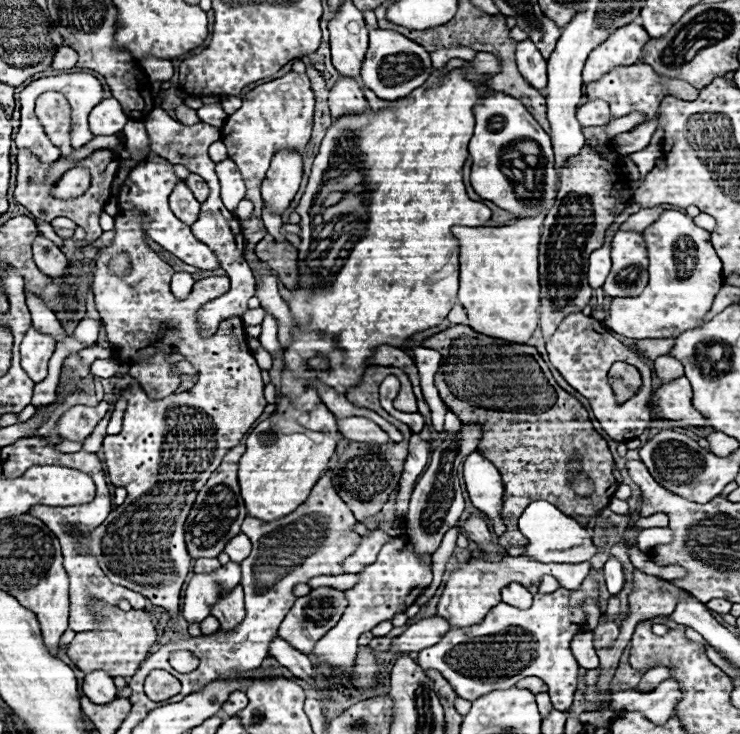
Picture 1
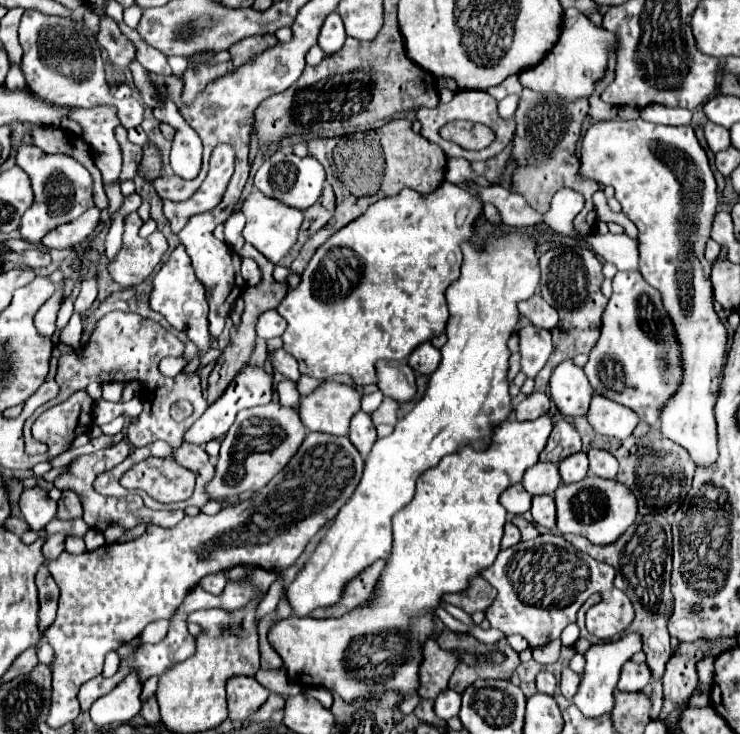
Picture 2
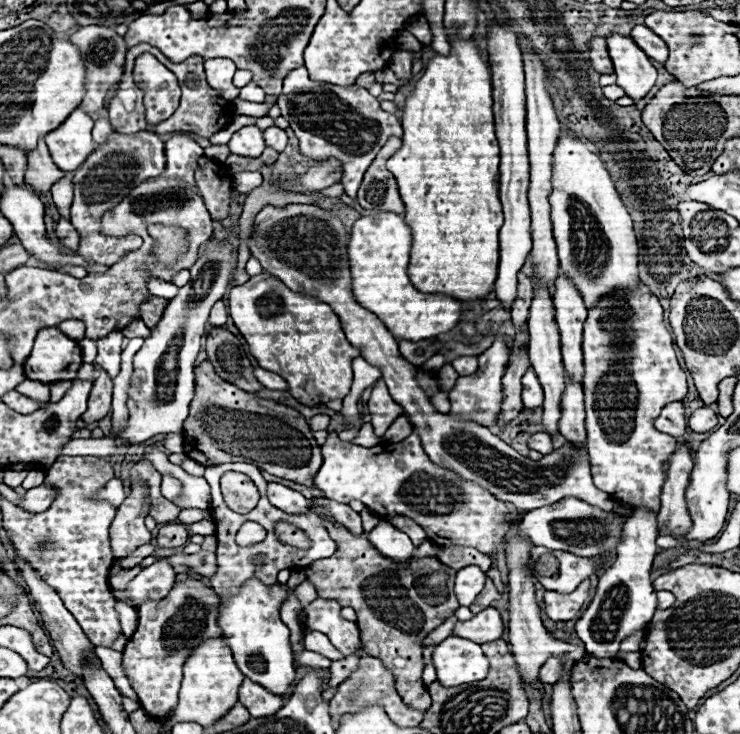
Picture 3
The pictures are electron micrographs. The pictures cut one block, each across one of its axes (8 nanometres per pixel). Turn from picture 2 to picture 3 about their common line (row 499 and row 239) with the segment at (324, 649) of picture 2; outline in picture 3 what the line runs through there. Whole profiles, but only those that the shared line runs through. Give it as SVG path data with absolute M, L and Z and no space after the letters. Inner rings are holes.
M450 36L450 52L446 56L432 52L432 58L428 60L422 78L414 84L414 90L406 96L404 108L402 108L402 148L388 158L386 166L398 180L398 188L406 206L406 222L412 228L412 252L410 252L410 264L408 264L408 276L412 284L422 290L422 292L442 292L460 300L476 300L484 298L490 292L490 286L496 280L496 268L498 268L498 232L504 224L502 216L502 204L498 196L498 186L500 186L500 148L498 140L494 134L494 114L492 114L492 80L490 80L490 68L488 62L482 58L480 48L474 44L472 38L460 38L460 36Z

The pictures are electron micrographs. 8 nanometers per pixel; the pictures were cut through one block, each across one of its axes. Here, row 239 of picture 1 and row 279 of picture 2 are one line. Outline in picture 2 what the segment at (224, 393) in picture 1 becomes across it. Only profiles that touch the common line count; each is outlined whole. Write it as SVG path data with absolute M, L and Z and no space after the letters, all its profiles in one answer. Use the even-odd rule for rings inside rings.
M130 212L124 218L122 250L118 252L116 260L108 264L110 276L122 286L136 286L146 280L168 248L168 242L160 230L156 230L148 238L140 238L141 226L142 219L138 212Z

